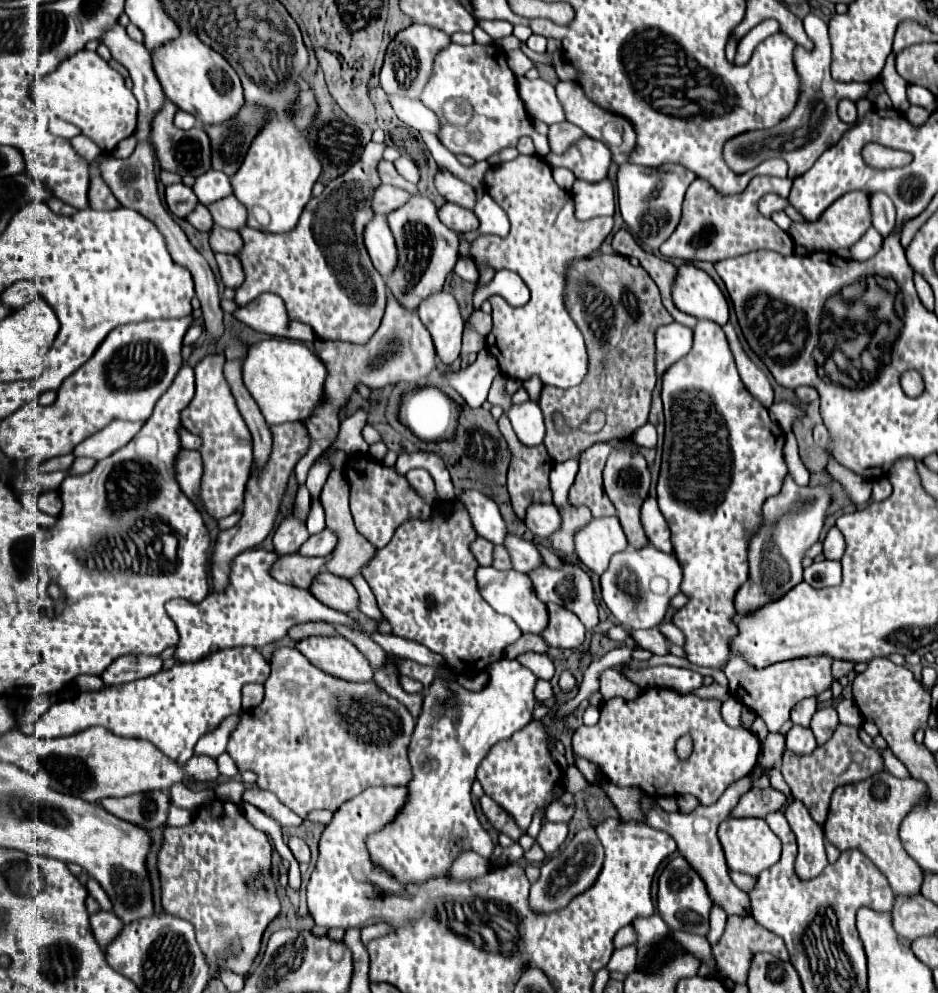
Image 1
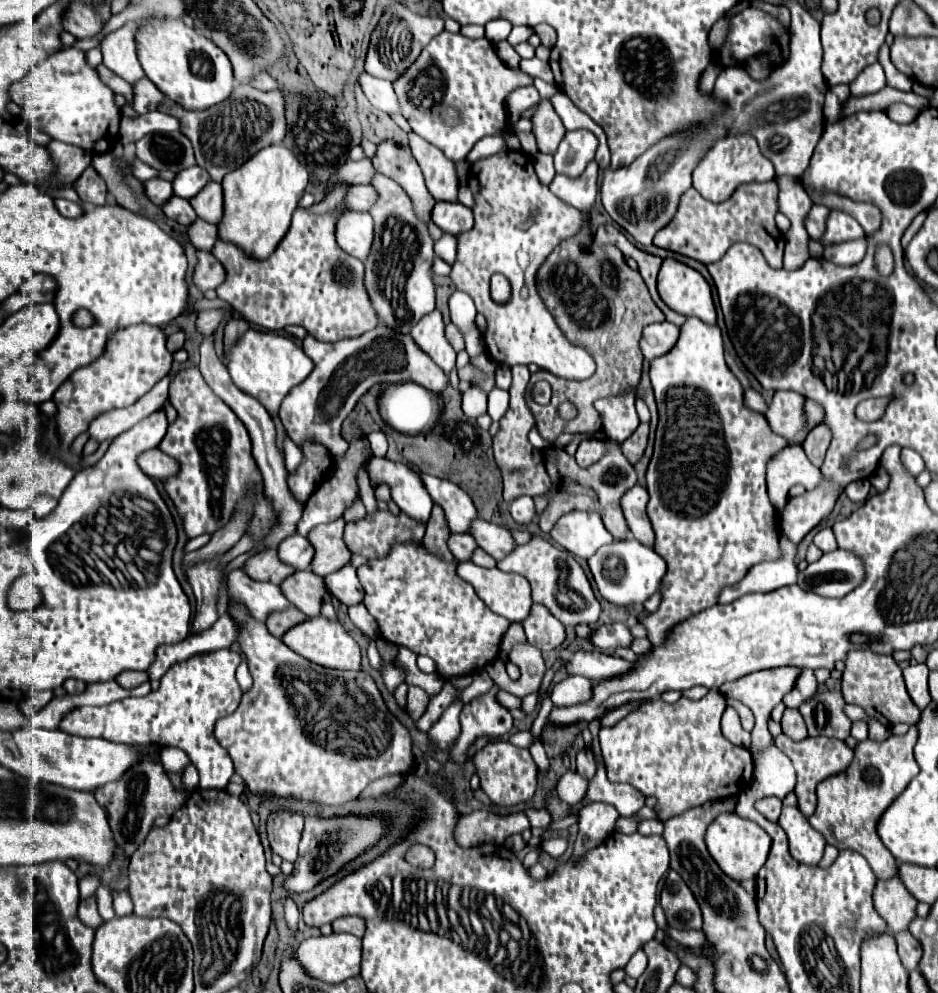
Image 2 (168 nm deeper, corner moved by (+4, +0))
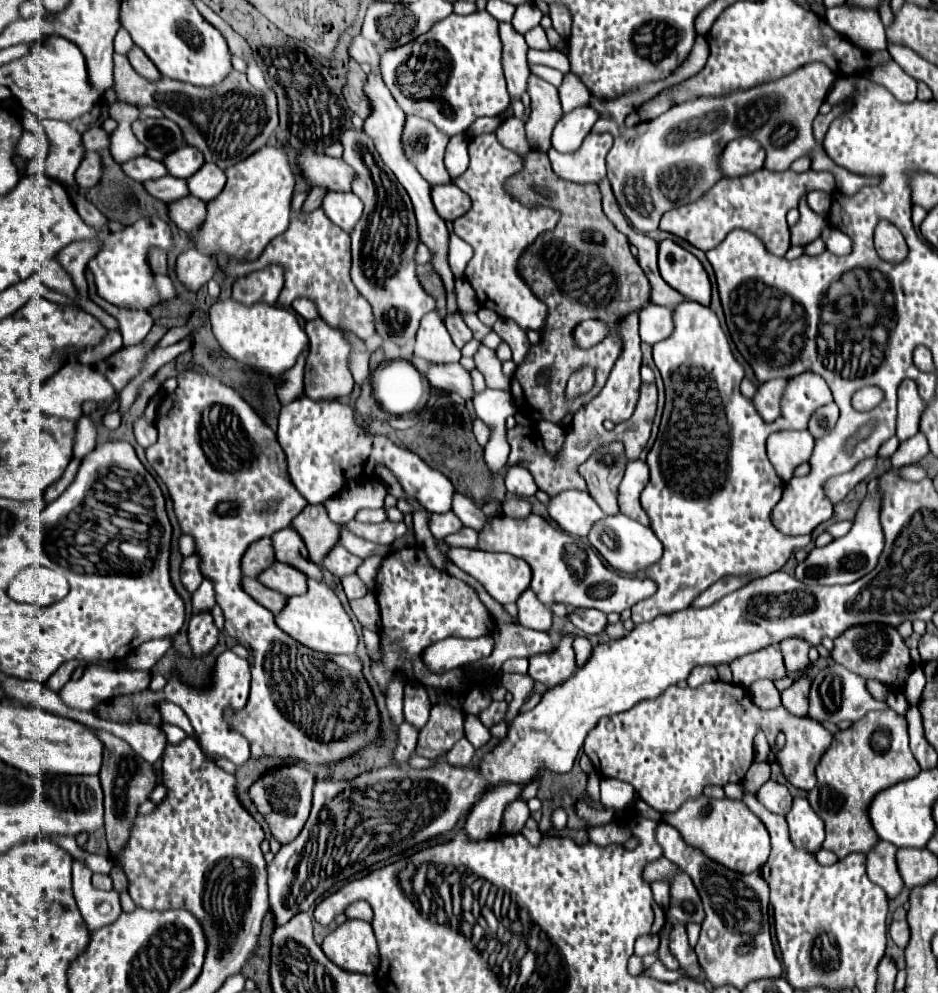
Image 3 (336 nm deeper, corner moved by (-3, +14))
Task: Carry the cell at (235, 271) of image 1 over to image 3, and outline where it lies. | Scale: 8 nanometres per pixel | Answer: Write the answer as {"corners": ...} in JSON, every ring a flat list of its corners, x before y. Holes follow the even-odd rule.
{"corners":[[197,249,183,251,175,261,175,275,189,291,197,291,205,285,213,277,215,269,215,261]]}

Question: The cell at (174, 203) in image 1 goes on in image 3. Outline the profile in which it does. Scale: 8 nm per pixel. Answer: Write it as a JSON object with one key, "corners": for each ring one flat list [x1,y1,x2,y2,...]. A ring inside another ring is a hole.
{"corners":[[141,155,141,157,135,157,133,161,125,161,121,163,121,169,123,173,127,173,131,179,143,183,147,179,159,179,163,175,167,175,167,169,161,161,153,161,149,159,147,155]]}

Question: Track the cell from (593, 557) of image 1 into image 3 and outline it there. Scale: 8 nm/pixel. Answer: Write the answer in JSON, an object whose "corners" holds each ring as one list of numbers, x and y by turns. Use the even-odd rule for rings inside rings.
{"corners":[[563,491,549,499,547,511,557,525,575,537,587,537,591,525,605,517,601,507,591,499,587,491]]}

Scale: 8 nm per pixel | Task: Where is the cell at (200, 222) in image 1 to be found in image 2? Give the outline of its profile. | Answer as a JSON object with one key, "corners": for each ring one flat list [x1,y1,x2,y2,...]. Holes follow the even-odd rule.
{"corners":[[180,197,168,199,168,201,162,205,162,209,164,209,166,217,170,217,170,219,178,221,180,225,186,225,186,227,192,225,192,223,198,219,198,215,196,215,196,211,192,209,192,205,190,205,186,199,180,199]]}

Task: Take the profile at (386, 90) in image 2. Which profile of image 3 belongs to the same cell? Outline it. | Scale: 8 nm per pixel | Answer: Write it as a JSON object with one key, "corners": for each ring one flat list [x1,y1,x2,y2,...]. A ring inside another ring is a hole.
{"corners":[[355,35,351,39,351,45,349,45,349,55,357,61,357,63,369,63,371,67,377,67,379,65,379,53,375,49,375,45,371,45,371,41,363,39,361,35]]}

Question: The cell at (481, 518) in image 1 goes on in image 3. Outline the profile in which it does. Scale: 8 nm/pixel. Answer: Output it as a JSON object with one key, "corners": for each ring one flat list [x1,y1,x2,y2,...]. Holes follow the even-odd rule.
{"corners":[[297,397,281,407,279,445,283,447,289,463,289,475,297,491,309,503,323,503,339,493,349,481,371,481,377,465,383,465,399,477,399,485,407,497,415,497,419,505,433,513,451,511,453,485,439,471,423,463,413,451,395,445,385,435,373,435,355,419,355,409,339,401,311,401,311,397]]}

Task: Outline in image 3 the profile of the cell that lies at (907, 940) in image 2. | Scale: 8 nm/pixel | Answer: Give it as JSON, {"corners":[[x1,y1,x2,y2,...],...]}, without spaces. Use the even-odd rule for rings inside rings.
{"corners":[[891,921,889,935,895,941,895,945,907,947,907,941,909,941,909,925,907,925,907,921]]}

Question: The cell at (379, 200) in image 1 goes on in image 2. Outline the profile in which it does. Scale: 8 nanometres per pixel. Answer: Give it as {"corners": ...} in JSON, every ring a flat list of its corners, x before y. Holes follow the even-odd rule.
{"corners":[[352,185,348,189,348,209,352,211,368,211,376,203,376,189,372,185]]}

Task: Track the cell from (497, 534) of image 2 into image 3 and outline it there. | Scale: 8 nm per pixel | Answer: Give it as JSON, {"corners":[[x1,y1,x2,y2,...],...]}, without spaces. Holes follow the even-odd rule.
{"corners":[[455,493,455,501,453,501,453,513,459,517,459,521,465,525,465,527,471,527,471,529,481,529,487,521,487,515,481,513,481,509,471,501,467,499,465,495,461,493]]}

